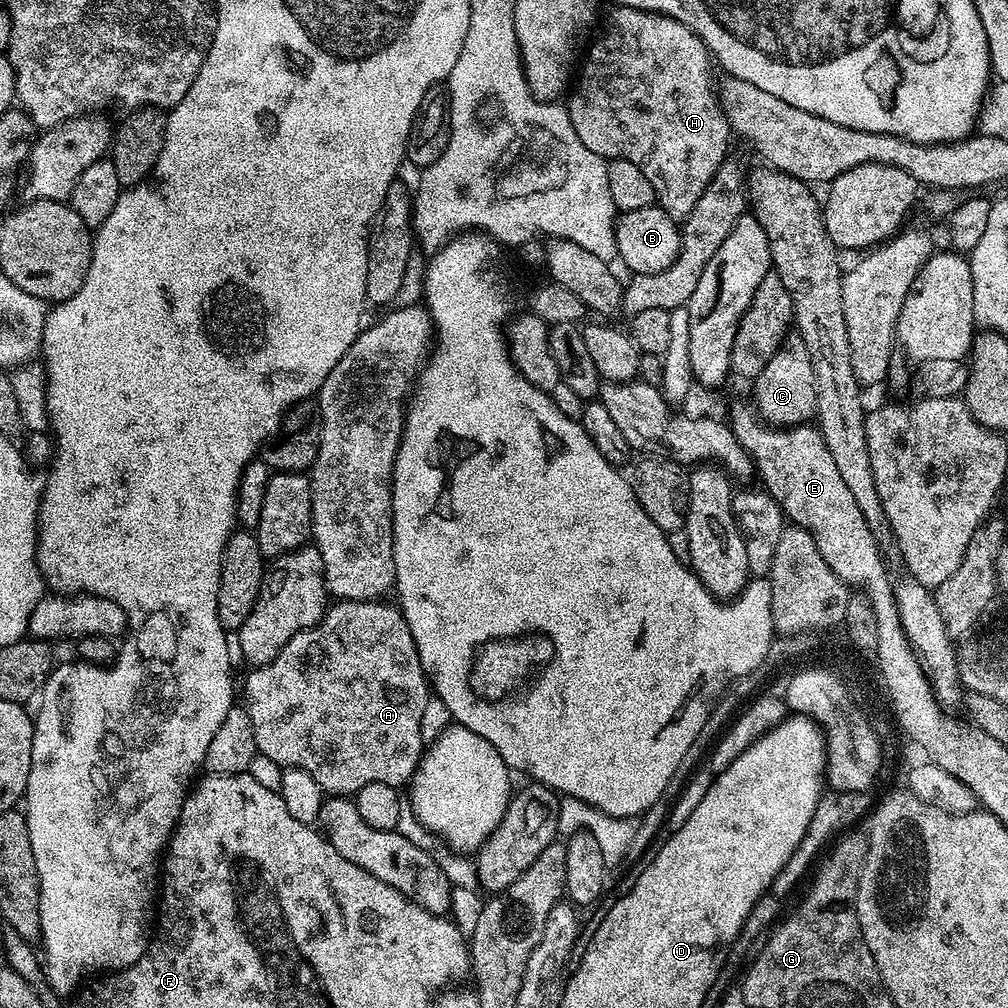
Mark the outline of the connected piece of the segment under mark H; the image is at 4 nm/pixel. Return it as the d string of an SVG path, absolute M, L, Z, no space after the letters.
M613 8L604 33L591 41L592 49L588 57L587 52L583 57L574 84L577 92L573 91L566 100L568 117L586 150L594 150L594 154L609 162L634 162L650 178L650 186L658 189L659 207L671 220L683 222L729 155L728 120L714 91L714 80L712 84L714 60L702 38L681 20L637 8Z

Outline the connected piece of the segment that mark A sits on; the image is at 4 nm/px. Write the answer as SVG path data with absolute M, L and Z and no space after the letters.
M336 600L324 613L324 617L312 628L302 630L282 646L278 658L268 664L251 669L252 672L244 680L243 708L250 714L250 722L254 726L254 742L259 755L274 758L283 769L297 768L310 774L324 794L351 797L362 786L370 782L386 782L386 786L399 789L407 785L416 772L420 758L426 751L426 742L422 738L422 710L426 710L426 702L430 698L428 677L422 670L422 662L418 658L418 650L414 646L414 638L403 612L395 603L384 604L380 600Z

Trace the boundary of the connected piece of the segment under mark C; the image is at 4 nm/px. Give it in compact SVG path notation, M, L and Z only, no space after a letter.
M790 334L784 340L778 354L774 354L770 362L766 364L764 370L754 378L756 384L756 400L754 407L760 414L760 419L765 424L773 425L777 428L794 428L797 424L808 424L816 415L816 382L814 374L813 360L810 358L806 344L802 342L799 334Z

